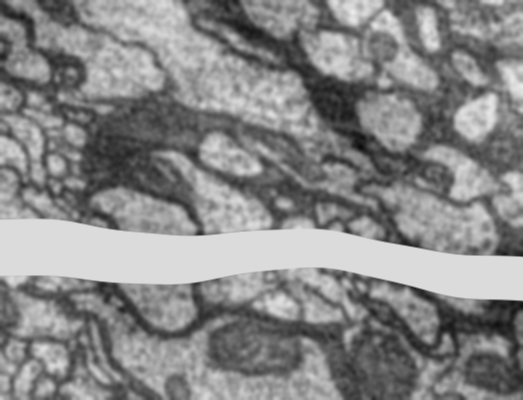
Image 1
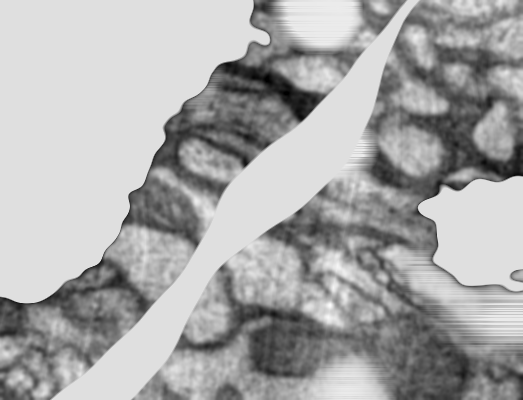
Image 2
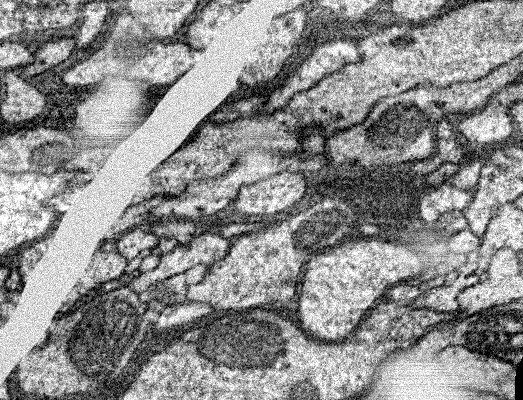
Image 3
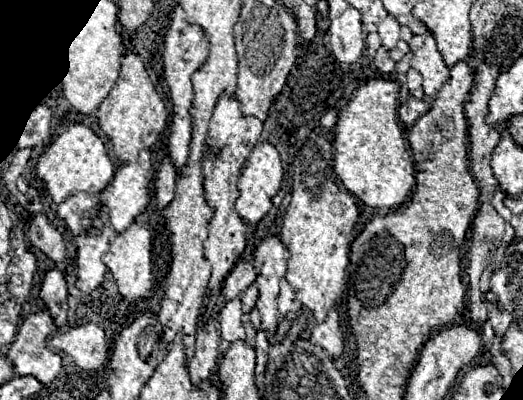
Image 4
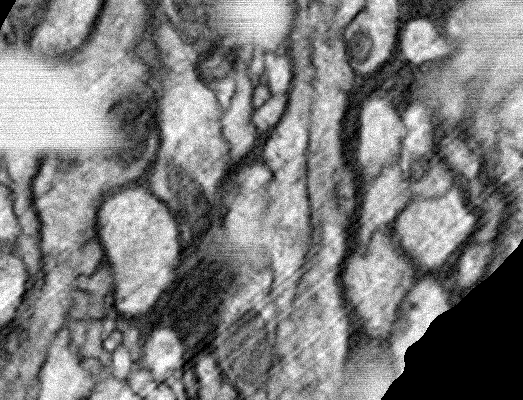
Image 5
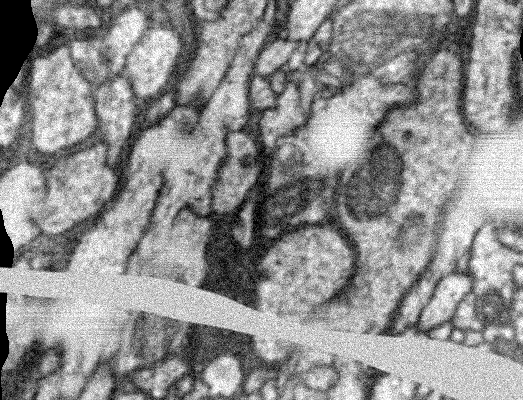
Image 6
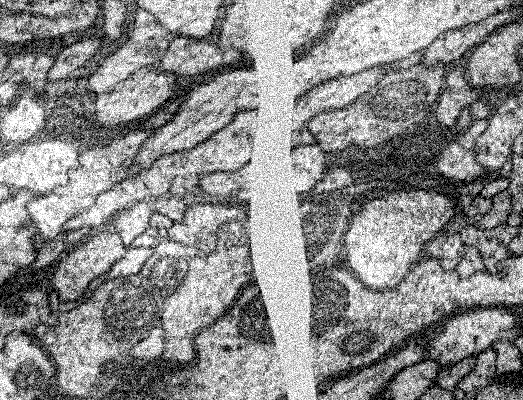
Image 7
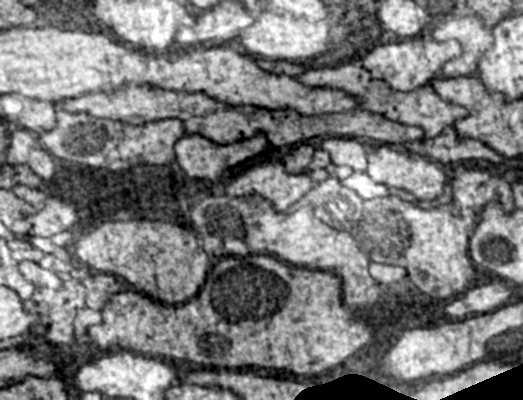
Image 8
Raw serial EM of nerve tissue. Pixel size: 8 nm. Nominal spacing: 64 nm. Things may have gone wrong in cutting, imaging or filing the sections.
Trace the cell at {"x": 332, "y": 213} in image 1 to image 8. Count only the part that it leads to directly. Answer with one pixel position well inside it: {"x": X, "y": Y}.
{"x": 296, "y": 162}

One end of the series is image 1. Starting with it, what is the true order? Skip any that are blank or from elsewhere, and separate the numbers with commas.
1, 2, 3, 4, 5, 6, 7, 8

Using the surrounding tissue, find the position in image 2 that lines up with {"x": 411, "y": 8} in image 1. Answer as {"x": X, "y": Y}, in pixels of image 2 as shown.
{"x": 406, "y": 30}

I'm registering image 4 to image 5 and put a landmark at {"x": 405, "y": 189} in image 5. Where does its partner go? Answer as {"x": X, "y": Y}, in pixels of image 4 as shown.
{"x": 106, "y": 199}

